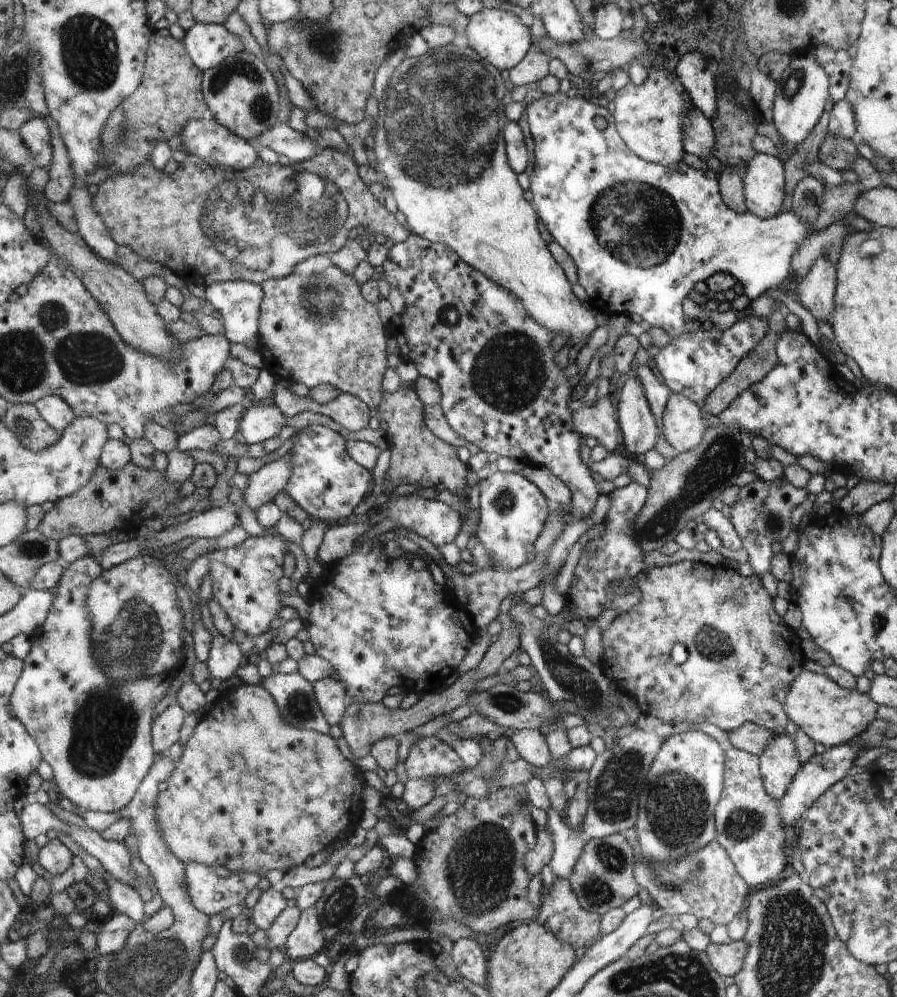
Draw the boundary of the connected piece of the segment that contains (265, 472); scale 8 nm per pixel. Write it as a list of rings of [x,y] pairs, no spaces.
[[[292,454],[284,456],[262,466],[258,471],[249,474],[248,486],[243,491],[244,502],[248,508],[256,510],[268,502],[274,501],[276,494],[288,484],[292,474]]]

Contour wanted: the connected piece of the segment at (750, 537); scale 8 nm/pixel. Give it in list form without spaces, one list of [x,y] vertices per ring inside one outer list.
[[[780,478],[776,482],[754,479],[753,482],[741,488],[738,500],[731,508],[731,523],[734,525],[743,547],[748,553],[748,560],[754,574],[765,576],[770,574],[772,557],[772,544],[778,540],[784,540],[788,536],[788,530],[793,530],[794,525],[790,522],[794,507],[812,499],[805,488],[796,488],[793,484]]]

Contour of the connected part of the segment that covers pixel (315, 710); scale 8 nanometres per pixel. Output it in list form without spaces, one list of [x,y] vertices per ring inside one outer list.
[[[298,672],[272,673],[262,684],[272,695],[286,721],[304,730],[329,734],[330,725],[316,700],[312,683]]]

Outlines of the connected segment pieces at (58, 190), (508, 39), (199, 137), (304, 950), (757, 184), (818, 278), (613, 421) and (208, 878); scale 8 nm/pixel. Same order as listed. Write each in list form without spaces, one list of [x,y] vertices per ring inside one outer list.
[[[48,118],[48,126],[52,130],[55,154],[52,168],[50,168],[50,184],[48,184],[45,196],[51,202],[67,203],[71,200],[76,186],[72,156],[70,156],[70,150],[66,146],[66,140],[62,130],[60,130],[58,120]]]
[[[488,8],[469,16],[466,36],[470,48],[481,57],[485,57],[491,65],[494,65],[494,68],[507,72],[525,59],[530,48],[530,30],[520,22],[516,12],[502,8]]]
[[[214,117],[208,119],[192,120],[186,126],[186,132],[181,134],[183,148],[202,160],[210,162],[210,166],[234,168],[234,170],[244,170],[257,162],[258,151],[244,140],[238,133],[230,130],[226,125],[220,124]]]
[[[312,906],[301,912],[296,928],[290,932],[286,940],[285,956],[295,961],[312,958],[312,954],[320,952],[322,946],[324,946],[324,934],[320,930],[318,912],[315,906]]]
[[[756,153],[742,177],[746,208],[754,216],[769,219],[780,214],[785,202],[784,162],[776,156]]]
[[[822,256],[813,264],[809,274],[797,281],[791,295],[808,309],[817,321],[829,321],[834,312],[836,283],[836,267],[828,256]]]
[[[610,395],[596,398],[590,407],[580,407],[572,416],[575,430],[582,436],[594,437],[610,453],[618,448],[617,411],[610,400]]]
[[[192,863],[186,864],[186,876],[188,876],[188,890],[192,894],[194,904],[202,910],[213,916],[214,914],[222,914],[226,910],[240,911],[242,902],[248,896],[250,890],[254,890],[260,882],[260,876],[253,872],[233,872],[228,878],[218,876],[213,868],[208,868],[205,864]]]

